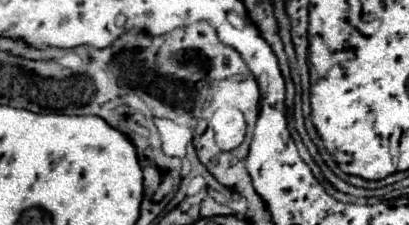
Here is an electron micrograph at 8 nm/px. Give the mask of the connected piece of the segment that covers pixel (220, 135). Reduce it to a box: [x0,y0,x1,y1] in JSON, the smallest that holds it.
[210,108,246,150]

